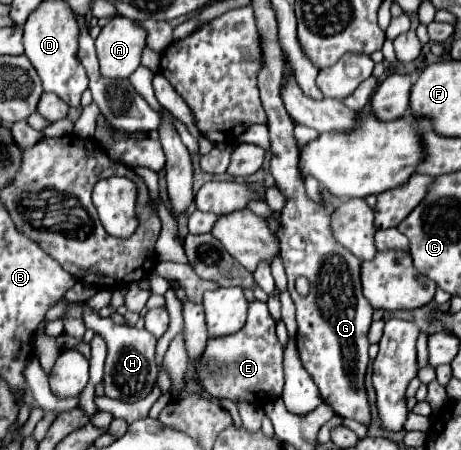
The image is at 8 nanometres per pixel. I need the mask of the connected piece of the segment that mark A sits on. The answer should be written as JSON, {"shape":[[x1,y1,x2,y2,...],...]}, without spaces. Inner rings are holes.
{"shape":[[114,17,96,39,100,75,108,79,128,79,140,65,140,53,146,47,146,31,130,19]]}

